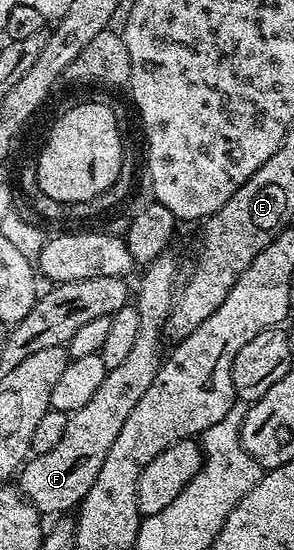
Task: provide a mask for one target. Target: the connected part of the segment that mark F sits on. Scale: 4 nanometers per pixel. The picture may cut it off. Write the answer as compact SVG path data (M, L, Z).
M172 255L159 257L157 261L147 266L143 273L140 290L137 293L135 290L134 293L134 304L142 319L142 327L138 331L134 351L130 351L130 359L110 369L102 387L94 391L94 399L90 399L86 407L69 416L66 432L55 445L54 451L37 453L29 457L18 474L18 488L21 494L41 515L67 514L64 513L67 509L75 510L84 500L102 471L102 463L106 463L106 455L110 455L110 447L114 447L114 439L118 439L118 431L122 431L122 423L126 423L138 399L146 395L150 383L154 383L154 375L160 369L162 360L160 333L162 337L162 326L168 320L174 294L178 289L176 261Z

